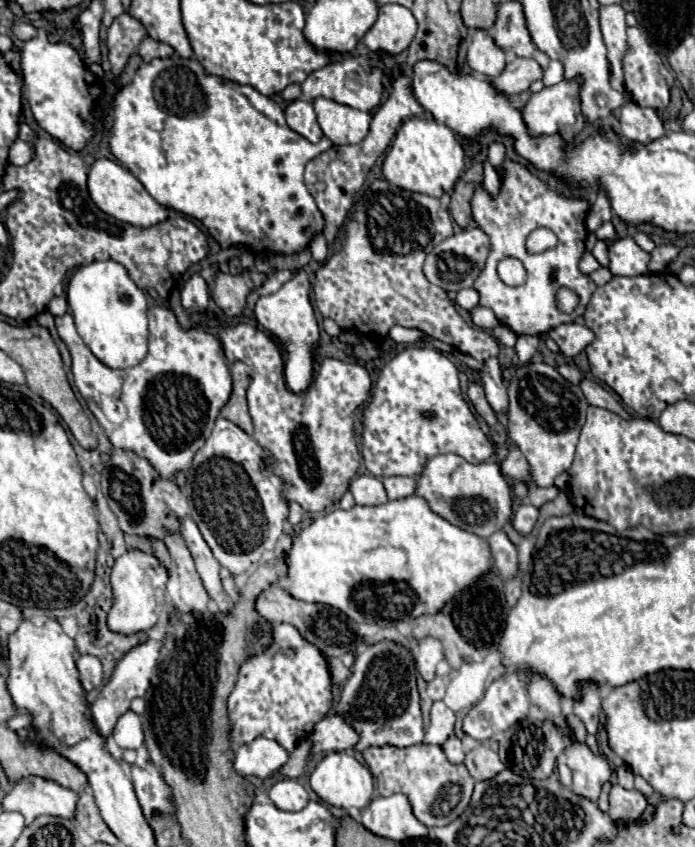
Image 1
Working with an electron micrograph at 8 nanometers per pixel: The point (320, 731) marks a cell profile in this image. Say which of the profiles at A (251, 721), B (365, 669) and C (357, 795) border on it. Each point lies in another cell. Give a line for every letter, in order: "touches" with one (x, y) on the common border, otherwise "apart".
A: touches (315, 725)
B: touches (352, 728)
C: touches (335, 750)

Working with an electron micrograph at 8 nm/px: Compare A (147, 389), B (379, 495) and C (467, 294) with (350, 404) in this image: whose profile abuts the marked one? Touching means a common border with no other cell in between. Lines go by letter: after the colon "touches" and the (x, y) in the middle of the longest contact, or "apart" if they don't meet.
A: touches (223, 351)
B: touches (351, 481)
C: apart

